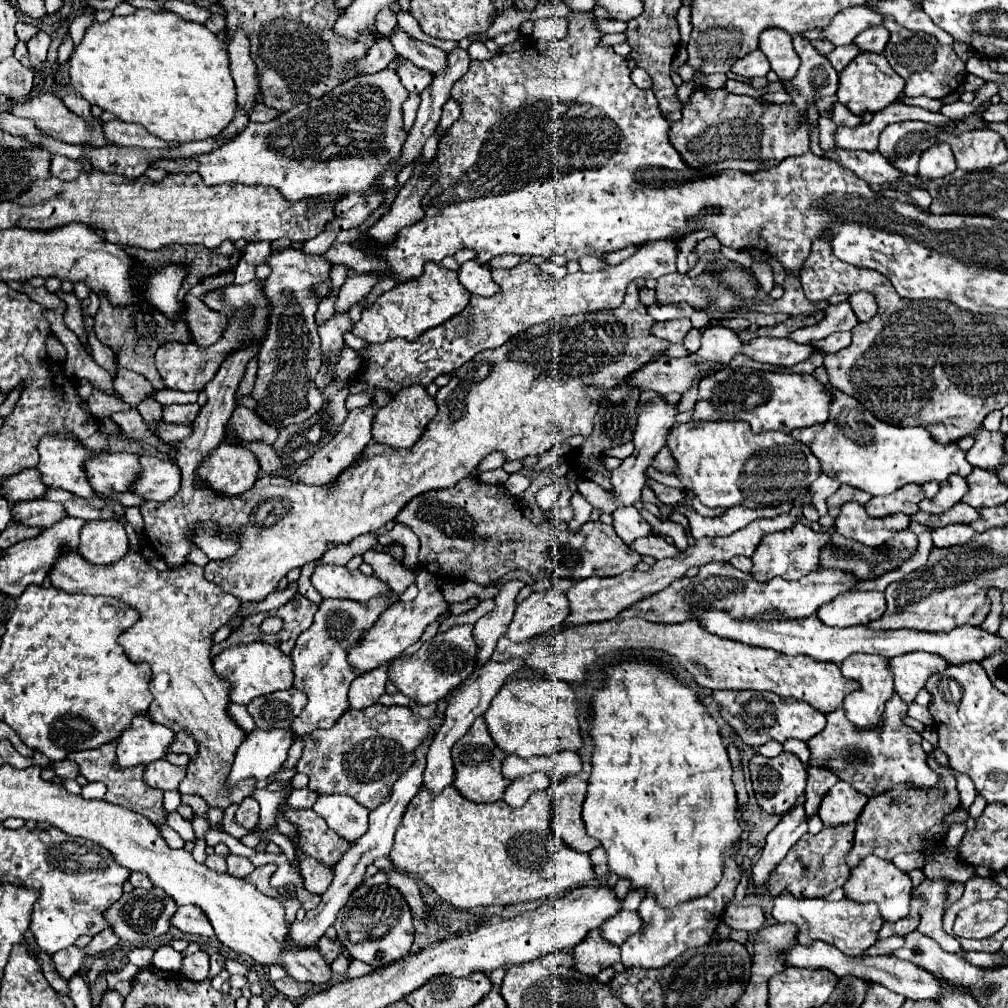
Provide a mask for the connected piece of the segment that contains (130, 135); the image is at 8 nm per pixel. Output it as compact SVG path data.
M114 118L112 122L106 122L104 132L106 132L108 140L118 146L136 146L136 148L146 148L146 150L150 150L150 148L176 148L178 146L178 144L164 144L164 140L152 136L140 124L128 124L118 118Z

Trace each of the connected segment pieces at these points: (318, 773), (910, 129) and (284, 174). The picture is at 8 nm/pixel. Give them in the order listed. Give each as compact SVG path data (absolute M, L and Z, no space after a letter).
M368 706L362 710L348 710L332 728L316 730L304 736L304 752L296 764L296 770L310 778L310 790L318 794L348 794L368 810L376 810L384 804L390 794L394 782L414 764L416 748L428 740L440 726L444 724L444 716L436 712L432 718L422 718L420 714L412 712L408 706Z
M918 120L890 124L880 134L878 152L886 160L892 160L892 164L896 164L902 172L912 172L914 176L918 174L920 154L938 144L938 134L938 126Z
M382 70L378 74L364 74L352 78L334 92L330 92L328 96L312 100L310 104L298 104L296 108L292 108L292 112L284 112L280 114L280 118L268 124L258 124L258 122L248 124L247 114L237 105L232 122L220 134L221 138L236 137L232 142L226 142L224 146L212 152L192 158L174 158L174 160L160 158L152 164L152 168L162 168L172 174L196 172L202 176L206 186L216 186L224 182L274 186L288 202L298 202L322 194L346 194L346 192L364 192L364 190L386 192L396 186L398 174L392 172L392 160L400 156L400 148L406 140L406 132L402 128L404 126L402 104L406 98L408 98L408 90L402 86L398 74L392 70Z

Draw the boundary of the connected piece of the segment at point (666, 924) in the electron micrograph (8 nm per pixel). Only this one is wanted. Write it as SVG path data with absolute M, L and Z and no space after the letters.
M726 858L724 860L724 872L722 872L722 880L718 882L718 886L708 892L702 898L690 900L690 902L682 902L676 904L672 908L664 908L656 902L656 898L652 894L646 894L646 898L642 900L642 904L638 906L638 914L642 918L642 928L638 934L630 936L622 946L622 962L624 966L632 968L662 968L666 964L670 964L676 956L680 956L684 950L688 948L696 948L696 946L704 946L710 942L712 932L716 930L716 922L722 916L722 908L724 904L728 904L734 898L734 888L740 880L740 864L736 862L736 858Z

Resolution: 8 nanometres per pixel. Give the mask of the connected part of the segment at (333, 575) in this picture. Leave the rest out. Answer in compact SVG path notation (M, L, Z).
M318 564L310 576L312 586L322 598L348 598L356 602L368 602L372 596L384 596L390 588L374 574L364 576L360 570L350 572L346 566Z

